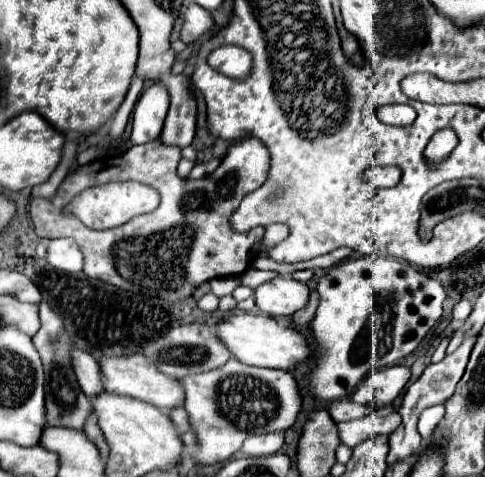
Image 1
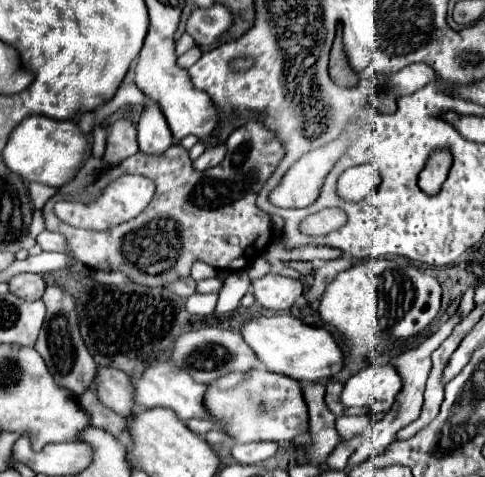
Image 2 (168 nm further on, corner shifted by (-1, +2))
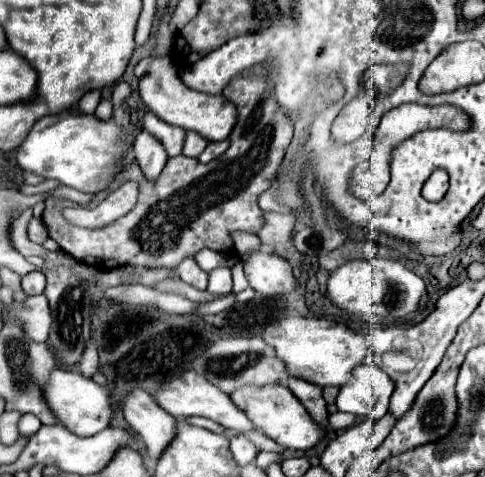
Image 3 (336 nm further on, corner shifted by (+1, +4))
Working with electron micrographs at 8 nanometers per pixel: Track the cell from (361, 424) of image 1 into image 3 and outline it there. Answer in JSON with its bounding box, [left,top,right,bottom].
[329,412,357,430]

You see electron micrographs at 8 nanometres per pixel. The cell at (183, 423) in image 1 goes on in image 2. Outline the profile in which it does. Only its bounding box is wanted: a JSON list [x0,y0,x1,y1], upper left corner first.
[187,418,215,434]

